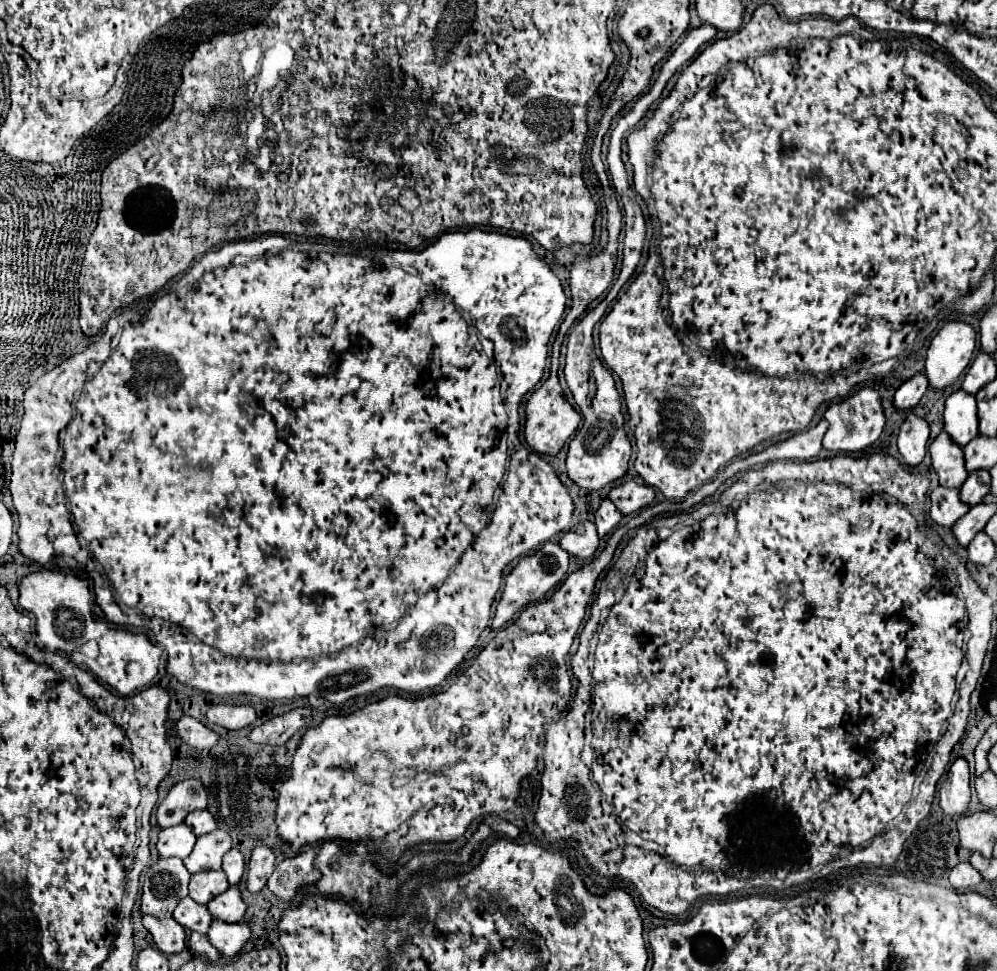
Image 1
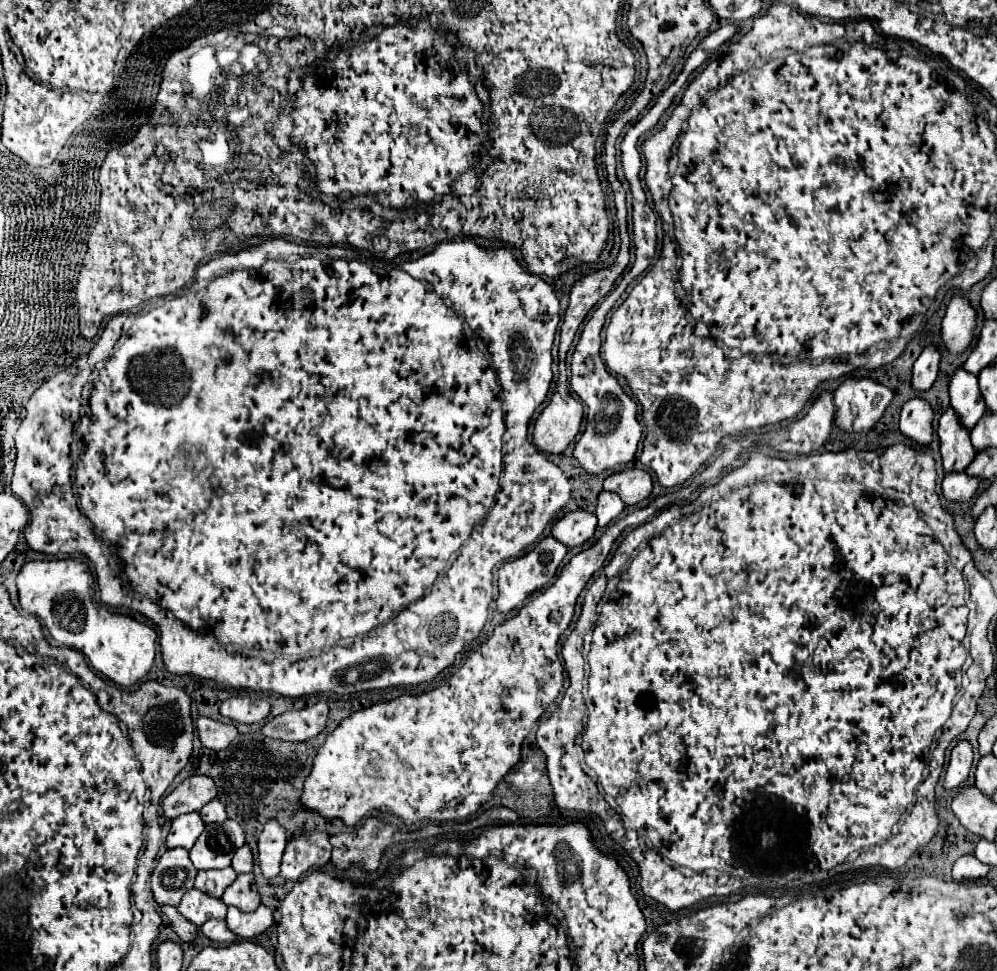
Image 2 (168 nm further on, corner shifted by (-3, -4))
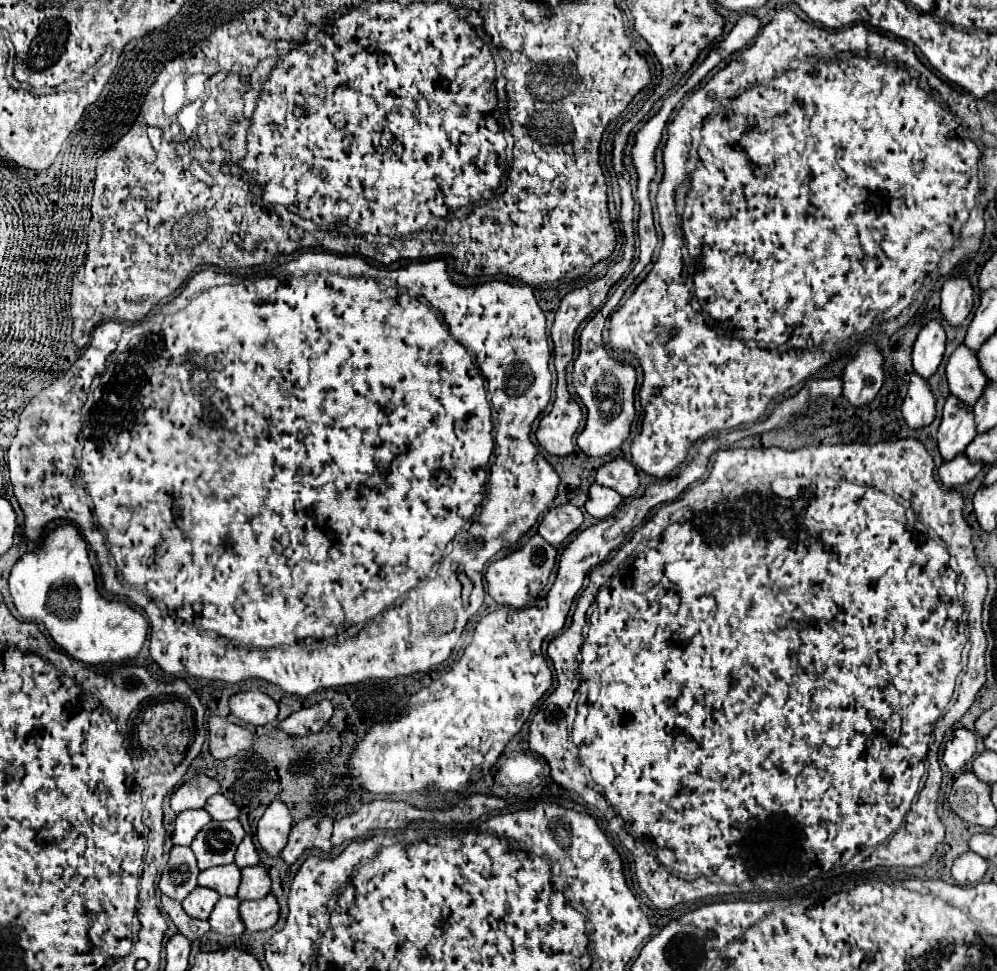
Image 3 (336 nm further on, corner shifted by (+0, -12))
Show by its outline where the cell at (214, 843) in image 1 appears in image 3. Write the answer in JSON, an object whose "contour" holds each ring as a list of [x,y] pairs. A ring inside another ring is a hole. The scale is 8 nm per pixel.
{"contour":[[[238,819],[210,821],[190,845],[198,859],[198,869],[206,871],[210,867],[232,863],[236,847],[242,843],[244,835]]]}

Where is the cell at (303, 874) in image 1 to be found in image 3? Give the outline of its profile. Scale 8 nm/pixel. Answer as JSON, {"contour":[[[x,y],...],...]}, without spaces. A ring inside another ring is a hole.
{"contour":[[[308,817],[296,823],[290,831],[288,845],[280,853],[286,865],[294,865],[296,859],[308,849],[320,849],[324,855],[330,855],[332,845],[332,819],[328,817]]]}

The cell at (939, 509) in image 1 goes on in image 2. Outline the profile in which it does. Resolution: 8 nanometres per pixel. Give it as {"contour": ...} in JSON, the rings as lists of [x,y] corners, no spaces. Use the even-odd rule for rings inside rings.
{"contour":[[[961,471],[961,473],[945,473],[943,495],[949,501],[969,501],[975,495],[977,485],[979,485],[979,479],[967,475],[965,471]]]}

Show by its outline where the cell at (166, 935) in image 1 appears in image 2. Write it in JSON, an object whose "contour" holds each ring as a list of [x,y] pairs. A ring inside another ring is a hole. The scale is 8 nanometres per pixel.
{"contour":[[[163,905],[161,911],[169,917],[173,931],[179,935],[179,943],[189,943],[189,941],[193,941],[193,939],[199,935],[199,927],[193,925],[189,919],[185,919],[185,917],[177,911],[177,907]]]}

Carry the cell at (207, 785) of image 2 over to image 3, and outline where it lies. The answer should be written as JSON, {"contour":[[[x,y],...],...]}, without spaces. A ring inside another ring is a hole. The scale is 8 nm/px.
{"contour":[[[196,775],[172,793],[170,807],[174,813],[182,813],[188,809],[200,809],[200,807],[204,807],[206,799],[218,791],[220,791],[218,781],[214,781],[206,775]]]}

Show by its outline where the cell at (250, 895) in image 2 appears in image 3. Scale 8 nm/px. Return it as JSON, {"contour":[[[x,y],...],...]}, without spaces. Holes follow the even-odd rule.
{"contour":[[[264,865],[242,869],[242,883],[238,887],[236,897],[240,901],[256,901],[264,899],[270,893],[270,877]]]}

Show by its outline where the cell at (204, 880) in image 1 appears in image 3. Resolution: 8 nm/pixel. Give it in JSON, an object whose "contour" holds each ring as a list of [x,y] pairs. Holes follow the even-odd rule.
{"contour":[[[232,865],[212,867],[198,875],[198,885],[216,891],[218,895],[236,895],[240,885],[240,869]]]}

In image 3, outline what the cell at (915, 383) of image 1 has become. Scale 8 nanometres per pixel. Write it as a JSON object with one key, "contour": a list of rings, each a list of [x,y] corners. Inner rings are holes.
{"contour":[[[930,321],[918,335],[916,343],[914,343],[914,351],[912,351],[912,363],[914,363],[914,371],[922,377],[922,379],[930,379],[938,365],[942,363],[942,355],[944,355],[944,329],[940,321]]]}

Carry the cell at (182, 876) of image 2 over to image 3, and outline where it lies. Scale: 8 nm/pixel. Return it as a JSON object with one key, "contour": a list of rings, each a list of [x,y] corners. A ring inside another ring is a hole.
{"contour":[[[172,847],[170,859],[162,871],[158,889],[170,899],[182,901],[192,889],[198,887],[198,867],[190,847]]]}

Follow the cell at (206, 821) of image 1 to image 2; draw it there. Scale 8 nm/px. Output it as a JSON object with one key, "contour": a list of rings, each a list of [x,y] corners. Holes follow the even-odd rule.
{"contour":[[[213,799],[211,803],[207,803],[203,809],[201,809],[201,817],[205,823],[221,823],[227,819],[227,811],[225,811],[225,805],[219,801],[219,799]]]}

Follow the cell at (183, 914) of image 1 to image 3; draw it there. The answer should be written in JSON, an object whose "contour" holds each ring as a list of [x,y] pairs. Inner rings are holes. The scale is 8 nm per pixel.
{"contour":[[[196,887],[182,901],[182,907],[192,919],[208,919],[208,915],[212,913],[212,907],[216,907],[216,899],[220,899],[216,891],[206,889],[206,887]]]}

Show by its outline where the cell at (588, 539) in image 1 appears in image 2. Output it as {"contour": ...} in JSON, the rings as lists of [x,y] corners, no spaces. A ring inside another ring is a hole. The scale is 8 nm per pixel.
{"contour":[[[583,509],[569,511],[551,525],[551,535],[561,541],[565,547],[581,547],[587,539],[593,537],[597,529],[597,519],[593,513]]]}

